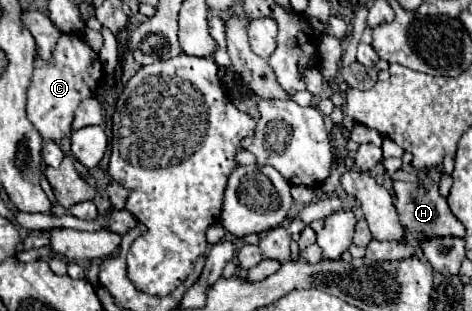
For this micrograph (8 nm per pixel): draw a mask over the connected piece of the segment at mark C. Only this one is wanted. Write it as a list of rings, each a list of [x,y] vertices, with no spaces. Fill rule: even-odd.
[[[61,34],[49,60],[35,56],[35,70],[27,92],[27,116],[45,140],[61,140],[71,132],[73,112],[81,100],[95,96],[103,80],[99,52],[87,46],[79,34]]]

